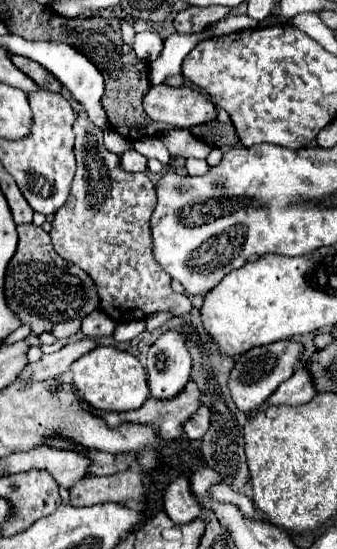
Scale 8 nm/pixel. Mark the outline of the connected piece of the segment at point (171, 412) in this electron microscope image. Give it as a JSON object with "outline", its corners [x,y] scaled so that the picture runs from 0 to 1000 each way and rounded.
{"outline":[[[564,690],[552,698],[552,709],[540,709],[540,716],[528,723],[510,723],[504,730],[463,730],[457,723],[439,723],[439,730],[398,749],[374,749],[374,752],[279,749],[279,752],[309,760],[309,767],[326,778],[350,778],[362,767],[427,770],[469,778],[481,800],[522,800],[540,792],[546,767],[558,767],[593,741],[599,741],[599,727],[588,701],[576,690]]]}

